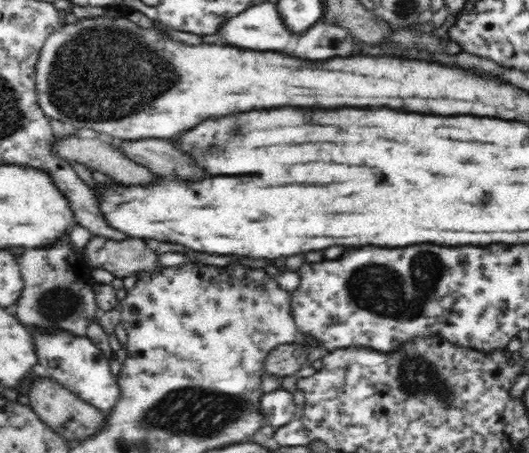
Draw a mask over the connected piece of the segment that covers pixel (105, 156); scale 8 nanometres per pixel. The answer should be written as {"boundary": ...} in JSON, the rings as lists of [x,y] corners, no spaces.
{"boundary":[[[71,138],[65,144],[59,144],[57,152],[67,160],[85,162],[87,166],[93,166],[99,172],[109,174],[111,178],[125,184],[145,184],[153,178],[153,174],[147,168],[133,164],[123,154],[115,152],[111,146],[99,140]]]}

